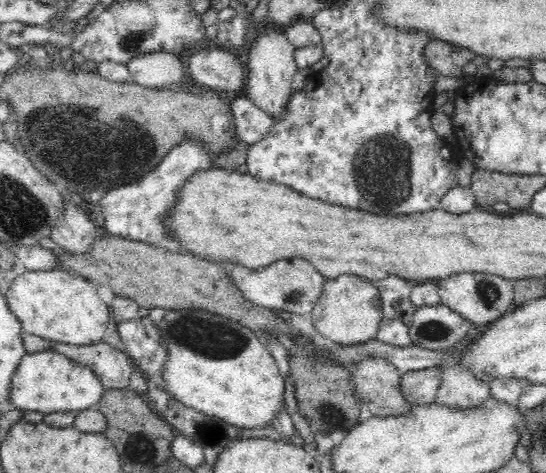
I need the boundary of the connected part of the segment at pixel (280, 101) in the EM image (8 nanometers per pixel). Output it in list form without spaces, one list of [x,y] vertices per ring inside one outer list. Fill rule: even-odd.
[[[277,29],[258,36],[248,53],[248,79],[242,95],[248,96],[260,109],[263,109],[276,122],[280,121],[290,107],[292,77],[299,70],[295,60],[296,48],[291,45],[285,32]]]

